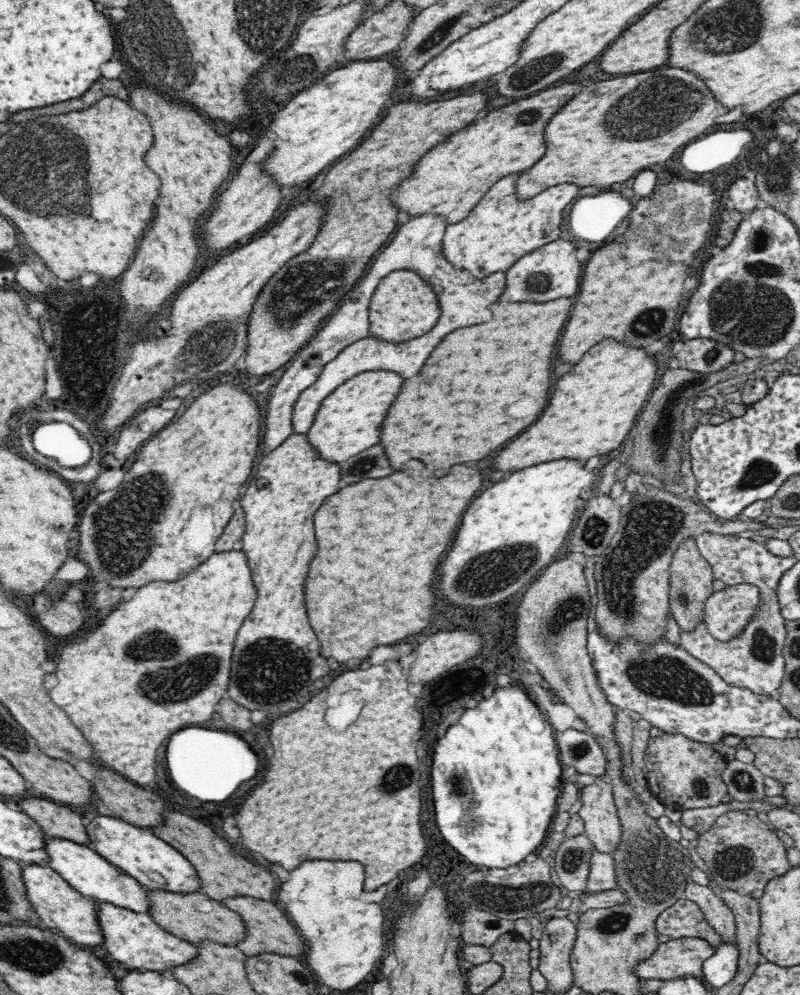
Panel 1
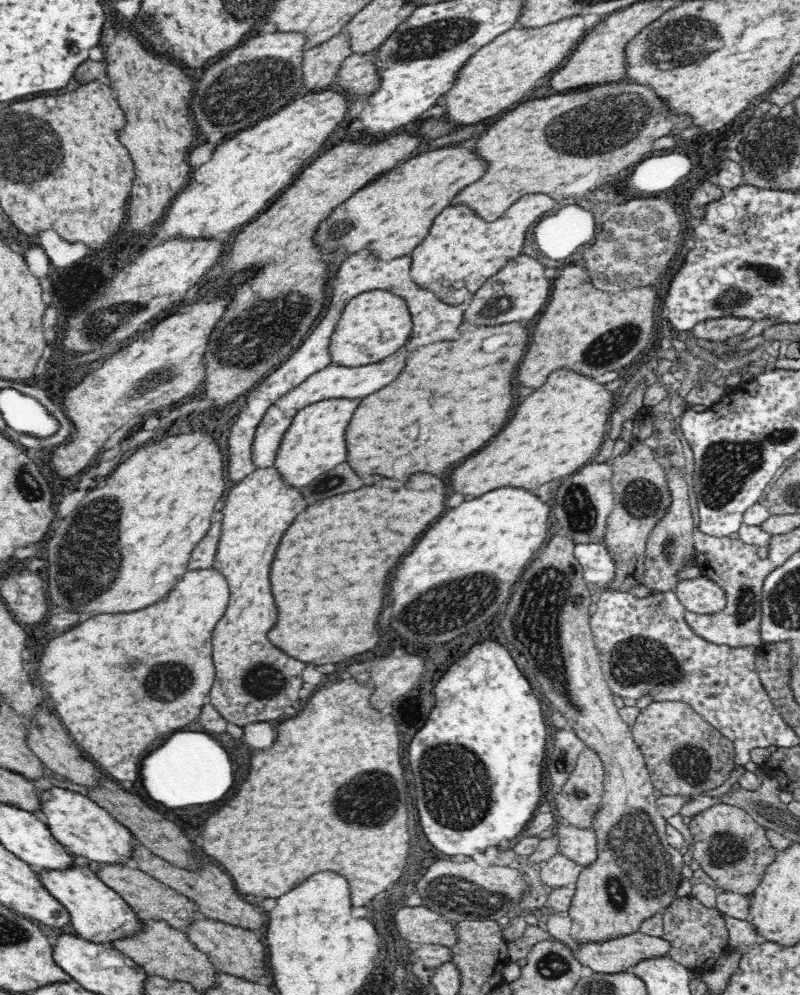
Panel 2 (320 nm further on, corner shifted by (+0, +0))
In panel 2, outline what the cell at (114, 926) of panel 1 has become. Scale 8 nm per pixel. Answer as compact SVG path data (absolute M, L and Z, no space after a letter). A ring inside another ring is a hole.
M73 863L70 868L60 870L47 871L45 868L35 868L34 873L38 881L44 885L44 889L66 908L72 928L82 938L96 944L108 945L112 940L126 938L142 930L142 919L114 889L100 881L92 870Z

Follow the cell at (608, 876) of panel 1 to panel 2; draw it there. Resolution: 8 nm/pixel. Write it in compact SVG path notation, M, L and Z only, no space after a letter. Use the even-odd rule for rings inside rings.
M557 819L553 834L558 837L558 852L583 867L596 860L597 838L592 828L578 828Z

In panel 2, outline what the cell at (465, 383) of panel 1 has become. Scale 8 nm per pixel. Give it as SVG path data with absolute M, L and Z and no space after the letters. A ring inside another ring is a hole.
M520 322L504 326L470 326L454 342L436 342L414 350L406 368L398 374L398 380L366 396L358 404L358 412L354 410L354 418L350 418L350 426L345 432L348 464L362 474L402 480L414 472L440 474L482 448L502 430L512 414L512 372L526 352L528 336L528 328Z

